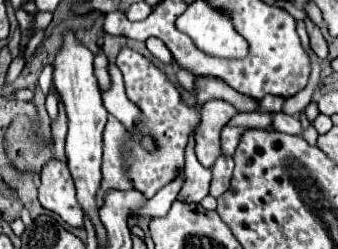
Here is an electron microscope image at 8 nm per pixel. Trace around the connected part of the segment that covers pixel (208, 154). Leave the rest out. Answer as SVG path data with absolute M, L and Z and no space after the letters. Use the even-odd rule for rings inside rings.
M211 99L201 107L201 149L197 149L197 155L203 167L211 167L221 155L219 133L235 113L235 107L221 99Z

